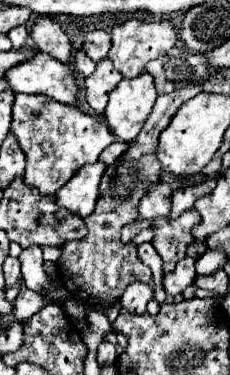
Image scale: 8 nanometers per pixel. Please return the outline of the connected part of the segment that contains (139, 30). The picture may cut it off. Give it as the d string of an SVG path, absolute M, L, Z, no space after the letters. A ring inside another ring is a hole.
M138 19L126 21L122 25L116 25L112 29L112 49L110 49L110 61L114 63L116 71L122 73L122 77L138 77L146 63L152 59L158 59L166 55L176 43L176 31L170 21L160 21L160 23L144 23Z

